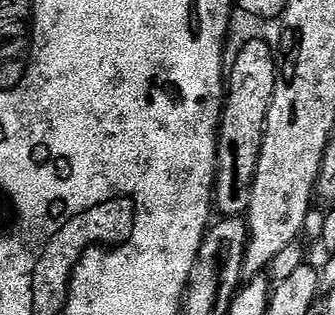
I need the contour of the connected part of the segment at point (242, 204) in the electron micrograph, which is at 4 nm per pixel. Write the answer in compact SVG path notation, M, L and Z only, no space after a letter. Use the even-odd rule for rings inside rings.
M250 41L235 57L233 54L232 64L228 69L228 88L222 110L222 123L218 127L218 180L214 182L214 204L222 217L242 217L249 208L262 136L266 130L266 116L272 103L278 70L276 61L274 65L274 53L266 41Z

